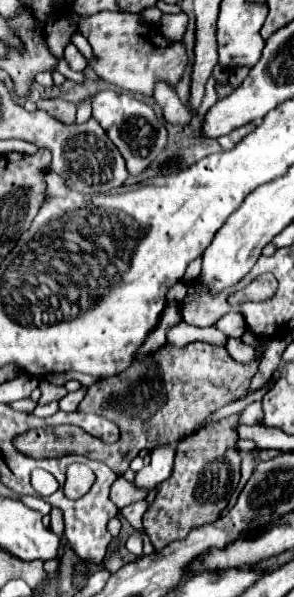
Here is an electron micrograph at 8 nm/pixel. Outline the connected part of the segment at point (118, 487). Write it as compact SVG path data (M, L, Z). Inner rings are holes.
M118 477L110 488L109 497L118 508L123 508L146 498L147 494L147 490L137 490L132 482Z

